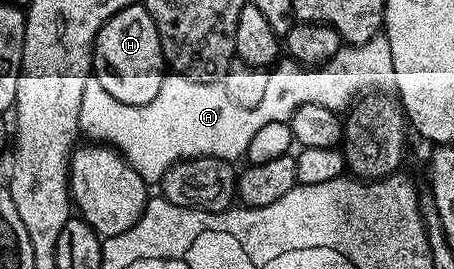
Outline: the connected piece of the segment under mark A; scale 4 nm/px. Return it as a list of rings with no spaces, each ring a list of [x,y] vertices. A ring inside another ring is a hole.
[[[377,34],[371,41],[356,45],[342,46],[340,53],[322,67],[302,67],[300,63],[281,61],[269,71],[269,80],[264,96],[259,105],[243,108],[228,96],[220,82],[200,83],[198,79],[189,79],[176,73],[166,74],[159,85],[159,93],[155,93],[155,101],[147,105],[123,105],[123,101],[115,101],[103,85],[95,77],[87,81],[83,89],[83,105],[79,109],[81,131],[89,134],[90,140],[101,145],[116,147],[121,156],[135,169],[146,184],[160,184],[161,178],[169,167],[182,163],[184,159],[195,157],[215,157],[216,159],[240,160],[245,154],[247,145],[251,145],[251,137],[255,137],[258,129],[271,121],[288,123],[290,117],[299,109],[299,105],[323,105],[323,109],[344,112],[362,93],[370,89],[385,93],[393,87],[395,81],[395,65],[391,61],[391,45],[384,34]]]

